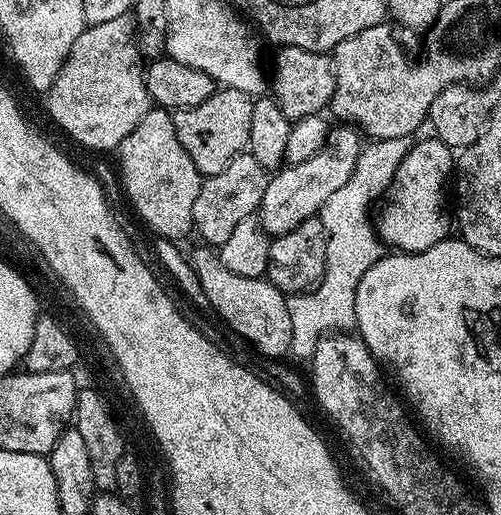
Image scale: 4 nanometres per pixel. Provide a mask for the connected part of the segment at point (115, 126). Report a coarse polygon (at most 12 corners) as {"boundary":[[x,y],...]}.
{"boundary":[[135,23],[77,36],[46,91],[51,118],[114,151],[153,103]]}

